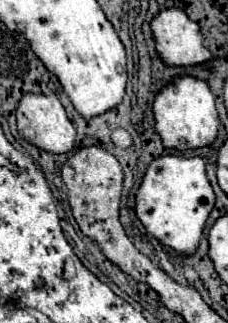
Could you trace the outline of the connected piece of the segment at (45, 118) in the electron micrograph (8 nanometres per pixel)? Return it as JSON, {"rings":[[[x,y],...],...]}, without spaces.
{"rings":[[[25,93],[17,105],[17,131],[27,143],[49,153],[69,153],[75,147],[75,127],[69,121],[57,95]]]}

